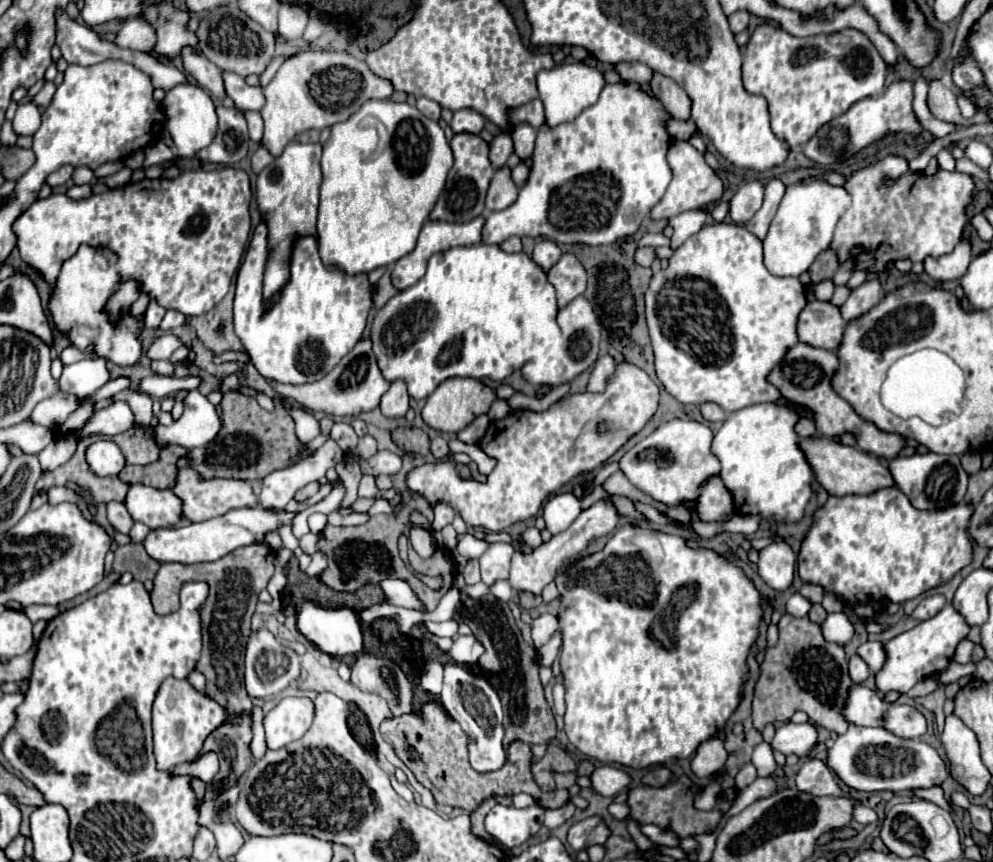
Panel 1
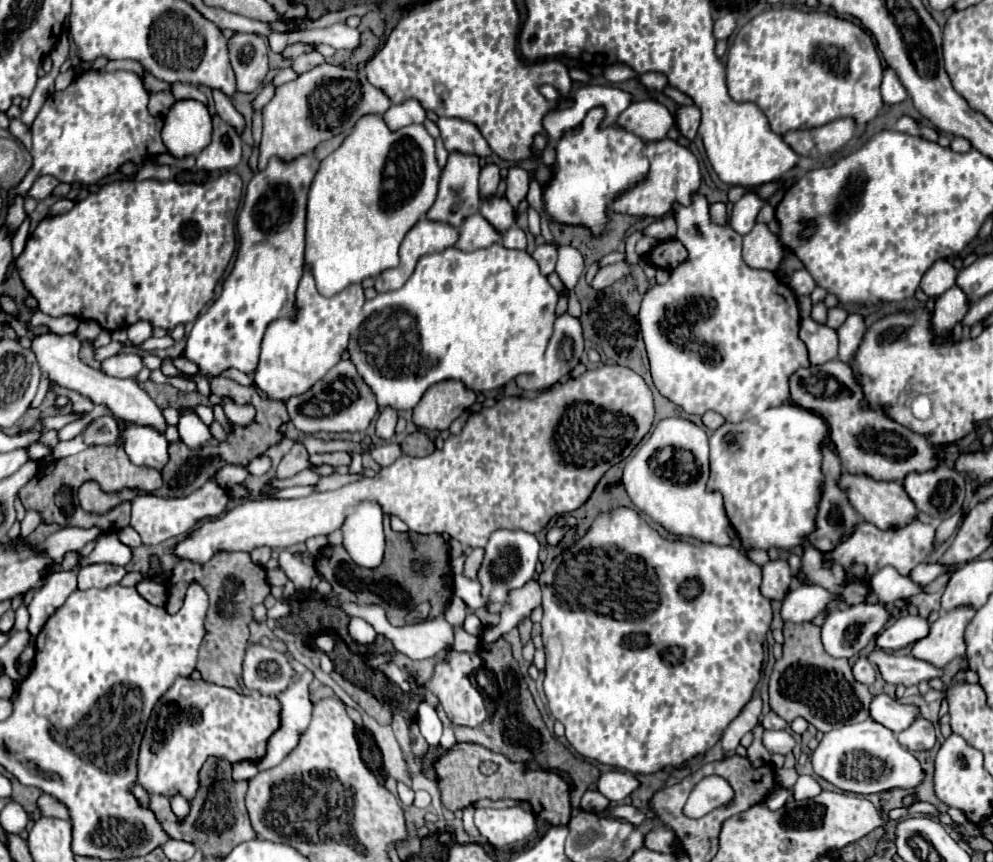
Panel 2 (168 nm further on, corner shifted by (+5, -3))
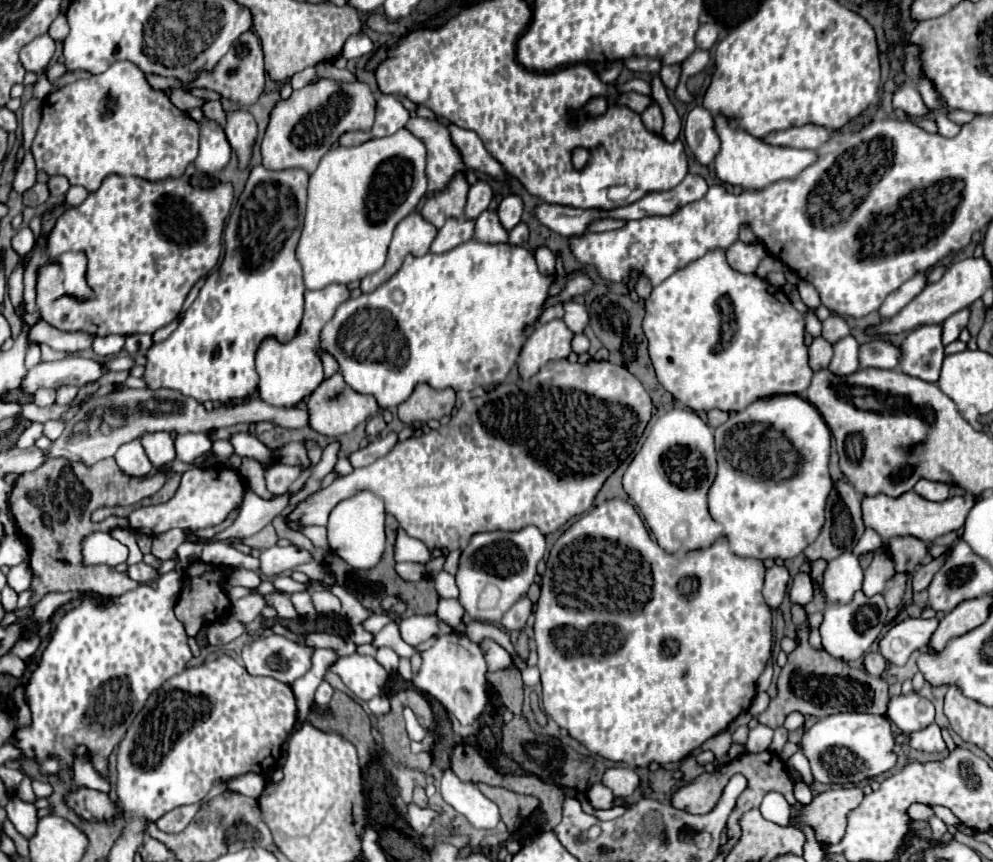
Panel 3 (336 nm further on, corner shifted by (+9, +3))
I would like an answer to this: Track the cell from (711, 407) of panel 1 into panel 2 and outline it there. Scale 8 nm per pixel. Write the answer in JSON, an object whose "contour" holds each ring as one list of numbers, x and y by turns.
{"contour":[[706,412,706,414,702,416,702,422,704,422,704,426,706,426,708,430,712,430,712,432,714,432,714,430,716,430,716,428,720,428,726,420,724,420,718,412]]}

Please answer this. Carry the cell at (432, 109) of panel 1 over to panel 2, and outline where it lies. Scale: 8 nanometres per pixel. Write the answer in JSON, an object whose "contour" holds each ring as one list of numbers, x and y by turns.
{"contour":[[410,98,410,100,402,102,402,104,392,104,382,118,384,118,386,126,392,132,396,132,396,130,400,130,404,126,410,126,410,124,422,124,426,120,426,112,418,104,418,100]]}

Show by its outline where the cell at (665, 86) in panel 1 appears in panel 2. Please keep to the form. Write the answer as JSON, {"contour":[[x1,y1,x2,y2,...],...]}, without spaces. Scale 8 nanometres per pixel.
{"contour":[[680,106,678,110,678,130,690,142,696,138,700,126,700,110,696,106]]}

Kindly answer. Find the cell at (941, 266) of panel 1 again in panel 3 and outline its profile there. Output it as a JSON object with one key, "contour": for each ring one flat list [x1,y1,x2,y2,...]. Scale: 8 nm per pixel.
{"contour":[[926,272,922,274,916,274,914,278,910,278,908,282,904,282,898,290,894,290,886,300,884,304,880,306,880,314,882,318,892,318,894,314,898,314,898,310,902,310,906,304,910,304,928,284,928,278,926,278]]}

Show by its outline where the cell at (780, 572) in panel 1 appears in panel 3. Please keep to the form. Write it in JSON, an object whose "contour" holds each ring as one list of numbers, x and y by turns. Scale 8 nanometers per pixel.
{"contour":[[772,566,766,570,766,580,764,580,764,598,766,604,776,610,780,602,784,600,786,588,788,588,788,570,784,566]]}

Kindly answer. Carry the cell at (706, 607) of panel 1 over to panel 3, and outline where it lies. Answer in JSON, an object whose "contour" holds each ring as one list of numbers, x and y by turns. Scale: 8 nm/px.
{"contour":[[606,500,602,502,600,506,594,506,588,514,584,514,580,520,576,520,558,540,556,544,552,546,550,550,550,556,548,556,548,568,552,570,552,574,544,574,542,576,542,594,540,594,540,600,538,600,538,610,536,610,536,622,534,622,534,640,536,640,536,646,538,646,538,668,540,668,540,674,542,674,542,702,544,702,544,710,546,714,560,726,560,728,566,728,568,734,578,740,580,744,584,744,592,754,598,754,602,758,608,758,608,760,614,760,614,762,626,762,630,766,638,768,646,768,652,762,658,762,658,764,670,764,670,762,678,762,682,760,684,756,688,756,690,752,698,750,708,738,716,736,718,732,724,732,728,728,728,724,742,712,746,712,752,704,752,698,756,694,756,680,760,678,760,674,764,672,764,666,772,654,772,610,768,608,768,604,764,602,764,596,762,596,762,582,764,582,764,564,762,560,756,560,756,558,742,558,742,556,736,556,734,552,730,552,730,548,726,546,726,538,718,538,712,546,708,548,702,548,702,550,686,550,686,554,666,554,656,540,652,540,650,532,646,530,642,518,638,516,638,512,632,508,632,504,628,504,626,500]]}

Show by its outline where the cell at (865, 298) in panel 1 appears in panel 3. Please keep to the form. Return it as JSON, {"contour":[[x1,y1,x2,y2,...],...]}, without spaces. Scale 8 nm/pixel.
{"contour":[[854,336,840,338,834,344,834,356,828,368,838,376,846,376,858,370,858,342]]}

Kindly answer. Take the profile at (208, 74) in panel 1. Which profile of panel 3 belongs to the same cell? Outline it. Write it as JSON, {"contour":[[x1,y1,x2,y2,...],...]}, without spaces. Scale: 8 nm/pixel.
{"contour":[[234,110,234,112,226,112,226,138,232,146,232,150,236,150,238,160,240,160,240,168,246,168,250,162,250,154,252,154,252,144,256,140,256,120,250,112,246,110]]}

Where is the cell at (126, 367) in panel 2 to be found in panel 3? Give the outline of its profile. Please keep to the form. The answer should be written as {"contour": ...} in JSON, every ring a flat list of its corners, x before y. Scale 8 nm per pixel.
{"contour":[[82,356,66,358,66,360,54,360,54,362,40,362,34,368,28,370,22,392,32,394,36,388,58,388,62,384,82,386,86,382,94,382,108,374,108,368,100,360,90,360]]}

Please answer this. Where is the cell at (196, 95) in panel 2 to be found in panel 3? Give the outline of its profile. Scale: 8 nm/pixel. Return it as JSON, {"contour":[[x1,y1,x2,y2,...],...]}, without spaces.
{"contour":[[208,100,208,102,204,102,204,104,202,104,202,112,204,112,206,118,224,124,224,110,222,110,222,106,220,106,218,100]]}

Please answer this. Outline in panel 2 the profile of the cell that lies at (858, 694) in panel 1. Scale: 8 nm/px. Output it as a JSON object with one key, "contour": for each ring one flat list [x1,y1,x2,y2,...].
{"contour":[[878,694,874,698,874,704,870,704,870,716,872,720,898,734,906,730,916,718,920,718,920,708,914,704,902,704,886,694]]}

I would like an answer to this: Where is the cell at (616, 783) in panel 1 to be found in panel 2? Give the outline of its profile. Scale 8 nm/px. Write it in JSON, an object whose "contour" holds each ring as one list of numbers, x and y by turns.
{"contour":[[610,770,610,772,602,774,598,780,598,790,612,802,620,802,620,800,628,798,638,786,640,786,640,782,636,780,634,774,620,772,620,770]]}

